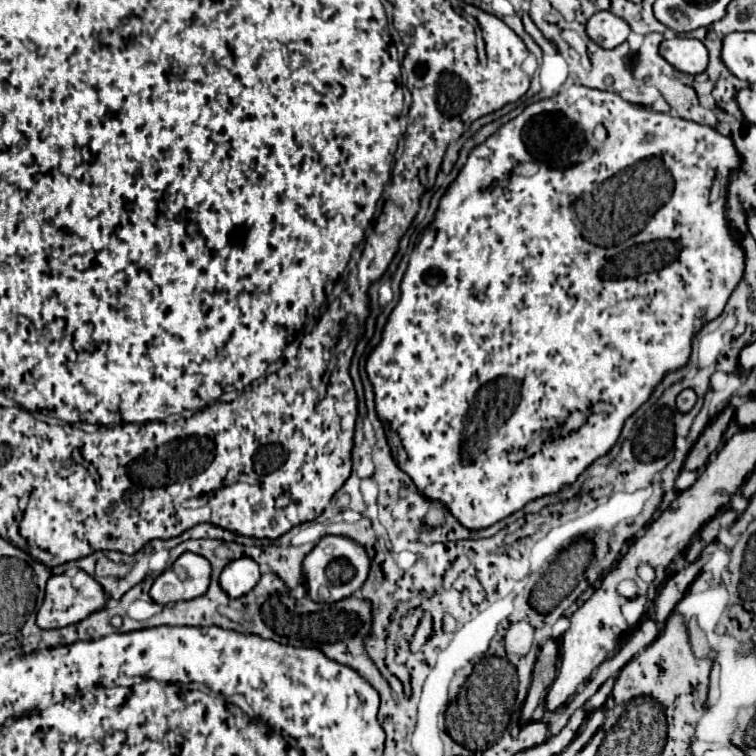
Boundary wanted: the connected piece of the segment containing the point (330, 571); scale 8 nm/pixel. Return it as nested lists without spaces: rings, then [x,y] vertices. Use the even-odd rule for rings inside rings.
[[[325,535],[315,549],[303,561],[305,583],[309,587],[309,597],[319,603],[333,603],[353,595],[365,583],[369,575],[369,557],[363,545],[343,535]]]

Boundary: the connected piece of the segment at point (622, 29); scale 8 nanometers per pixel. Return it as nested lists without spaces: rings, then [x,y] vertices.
[[[599,11],[587,21],[587,35],[603,49],[615,49],[629,33],[629,25],[611,11]]]

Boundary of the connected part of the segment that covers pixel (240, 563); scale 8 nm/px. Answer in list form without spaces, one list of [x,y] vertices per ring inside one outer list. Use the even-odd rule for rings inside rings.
[[[239,557],[223,569],[219,583],[229,597],[241,597],[255,587],[259,577],[259,565],[251,557]]]

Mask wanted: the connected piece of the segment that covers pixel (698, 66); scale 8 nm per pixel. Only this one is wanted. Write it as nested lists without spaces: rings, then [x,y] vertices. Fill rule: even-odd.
[[[687,37],[663,39],[659,45],[659,55],[675,69],[691,75],[703,73],[707,67],[707,49],[697,39]]]

